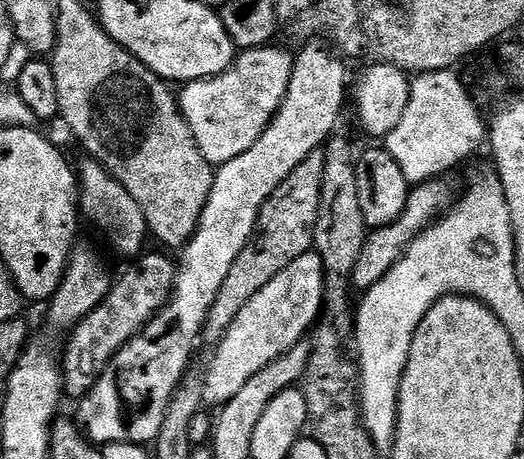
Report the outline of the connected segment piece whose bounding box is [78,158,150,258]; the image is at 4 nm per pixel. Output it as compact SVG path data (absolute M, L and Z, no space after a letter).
M85 159L85 164L78 168L78 208L84 211L84 216L97 228L98 231L104 232L104 236L108 239L108 244L120 256L132 256L136 258L145 251L144 239L149 239L150 233L148 223L142 214L142 206L138 206L138 202L134 202L134 198L130 198L130 190L126 190L126 186L122 186L122 182L118 182L111 174L109 174L102 164L97 160Z

